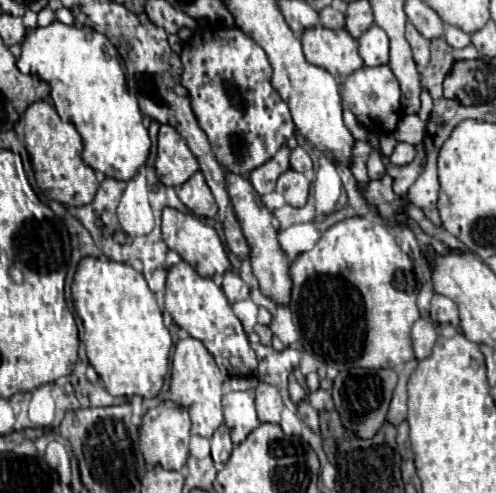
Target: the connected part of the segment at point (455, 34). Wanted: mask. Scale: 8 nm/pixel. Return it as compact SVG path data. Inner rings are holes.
M446 25L444 39L448 41L448 45L452 45L456 49L462 49L462 47L466 47L470 43L470 35L464 33L460 27L452 27L452 25Z

